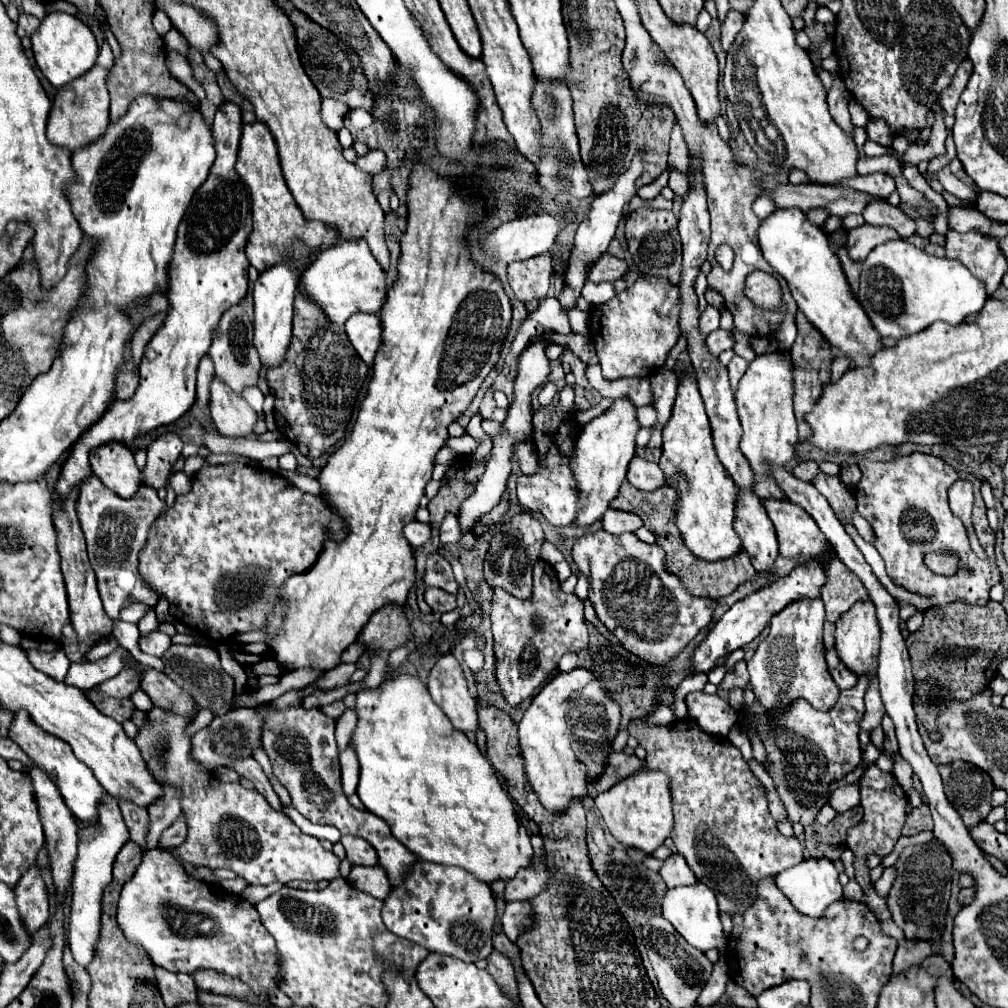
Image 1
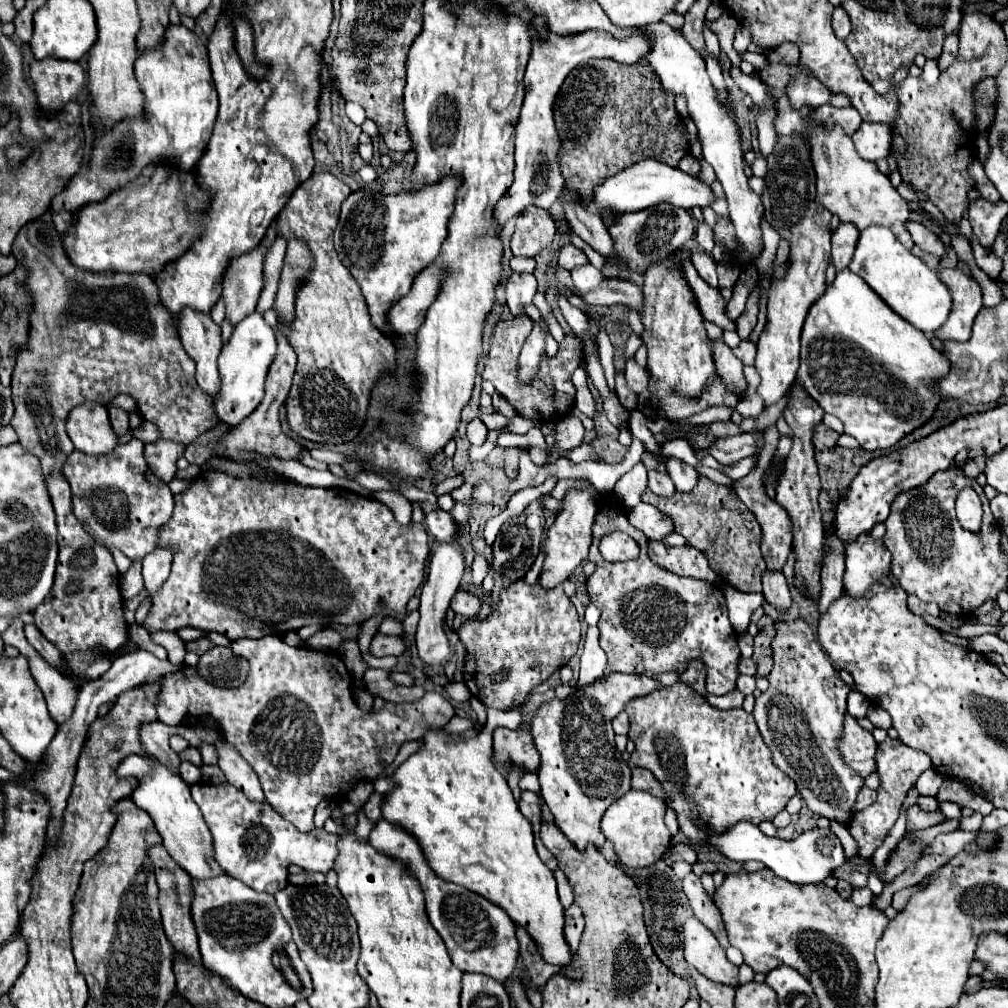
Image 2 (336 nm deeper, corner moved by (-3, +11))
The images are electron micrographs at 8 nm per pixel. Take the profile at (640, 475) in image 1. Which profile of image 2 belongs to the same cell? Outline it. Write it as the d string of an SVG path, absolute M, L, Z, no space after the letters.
M657 469L649 471L649 489L655 495L663 495L663 497L669 497L675 493L675 485L671 477L665 471L657 471Z

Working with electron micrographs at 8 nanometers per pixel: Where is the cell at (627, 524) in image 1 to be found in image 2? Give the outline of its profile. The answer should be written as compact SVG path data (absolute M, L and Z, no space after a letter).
M639 503L635 505L629 513L627 519L633 527L637 527L639 531L643 531L651 541L659 541L663 539L667 533L673 531L671 525L671 517L667 517L665 513L661 513L657 507L649 505L649 503Z

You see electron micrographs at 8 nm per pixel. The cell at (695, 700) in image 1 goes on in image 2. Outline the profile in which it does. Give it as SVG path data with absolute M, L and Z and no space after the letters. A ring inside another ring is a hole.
M605 505L597 513L593 527L589 561L595 563L595 573L587 577L587 593L591 603L601 609L599 643L609 657L605 675L619 671L657 677L665 671L687 669L689 659L701 659L707 667L707 693L725 695L733 691L739 677L739 647L737 633L727 619L721 589L707 581L679 577L677 573L653 563L647 551L649 539L627 521L623 511L617 511L611 505ZM613 531L623 531L639 543L641 553L637 559L627 563L609 563L601 557L599 539Z

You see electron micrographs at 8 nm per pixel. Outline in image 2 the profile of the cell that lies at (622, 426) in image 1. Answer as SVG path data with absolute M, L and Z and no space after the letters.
M595 487L587 489L569 489L565 499L563 499L563 509L557 513L555 523L549 527L549 537L547 537L547 557L543 563L541 571L541 585L547 589L563 583L569 579L569 575L575 571L575 567L587 559L589 545L591 545L591 527L595 521L595 515L599 511L599 493Z

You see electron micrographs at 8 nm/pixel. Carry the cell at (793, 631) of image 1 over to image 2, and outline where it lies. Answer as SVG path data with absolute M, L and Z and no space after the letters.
M803 619L789 623L777 621L775 629L777 635L771 643L773 669L767 675L769 689L755 699L753 717L765 745L771 749L775 767L795 781L807 807L821 817L847 825L853 817L851 805L863 787L863 779L843 765L843 757L835 749L835 741L843 731L843 715L851 687L839 677Z

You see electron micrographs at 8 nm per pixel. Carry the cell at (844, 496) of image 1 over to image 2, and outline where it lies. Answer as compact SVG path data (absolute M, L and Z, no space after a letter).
M819 423L817 429L815 429L813 445L815 445L817 451L825 451L825 449L831 449L831 447L837 445L837 437L839 437L839 433L835 433L833 429L829 429L823 423Z

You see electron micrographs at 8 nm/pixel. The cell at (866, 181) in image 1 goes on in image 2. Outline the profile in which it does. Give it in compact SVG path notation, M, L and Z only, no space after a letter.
M863 123L855 131L853 141L855 141L855 147L863 159L877 161L891 153L891 137L893 137L891 127Z

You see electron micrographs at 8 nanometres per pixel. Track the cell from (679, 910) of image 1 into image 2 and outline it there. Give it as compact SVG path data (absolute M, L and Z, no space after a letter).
M691 917L683 923L683 953L685 961L699 969L707 979L723 985L737 985L737 973L739 969L727 961L725 949L715 941L715 935L697 921L697 917Z

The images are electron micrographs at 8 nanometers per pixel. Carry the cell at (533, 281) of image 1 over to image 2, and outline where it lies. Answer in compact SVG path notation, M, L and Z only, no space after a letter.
M527 209L517 217L515 233L511 237L511 251L515 257L537 257L543 249L549 249L555 237L555 221L549 211L545 209Z

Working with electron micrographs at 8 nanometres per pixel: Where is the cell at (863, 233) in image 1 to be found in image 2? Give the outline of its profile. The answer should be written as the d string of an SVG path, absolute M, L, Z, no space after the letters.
M841 223L831 235L831 259L835 269L845 269L851 263L855 245L859 239L859 229L853 223Z

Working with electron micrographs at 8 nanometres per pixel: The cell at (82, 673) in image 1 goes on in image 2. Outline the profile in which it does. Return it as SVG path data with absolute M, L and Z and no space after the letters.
M155 549L143 559L143 579L149 595L157 593L171 573L171 553L167 549Z

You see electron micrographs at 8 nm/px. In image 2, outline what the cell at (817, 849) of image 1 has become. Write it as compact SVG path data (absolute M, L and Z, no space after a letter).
M861 787L859 795L857 795L857 801L855 801L855 805L853 805L853 811L857 813L857 811L865 809L867 805L871 805L873 801L875 801L875 791L871 791L871 789L867 789L867 787Z

